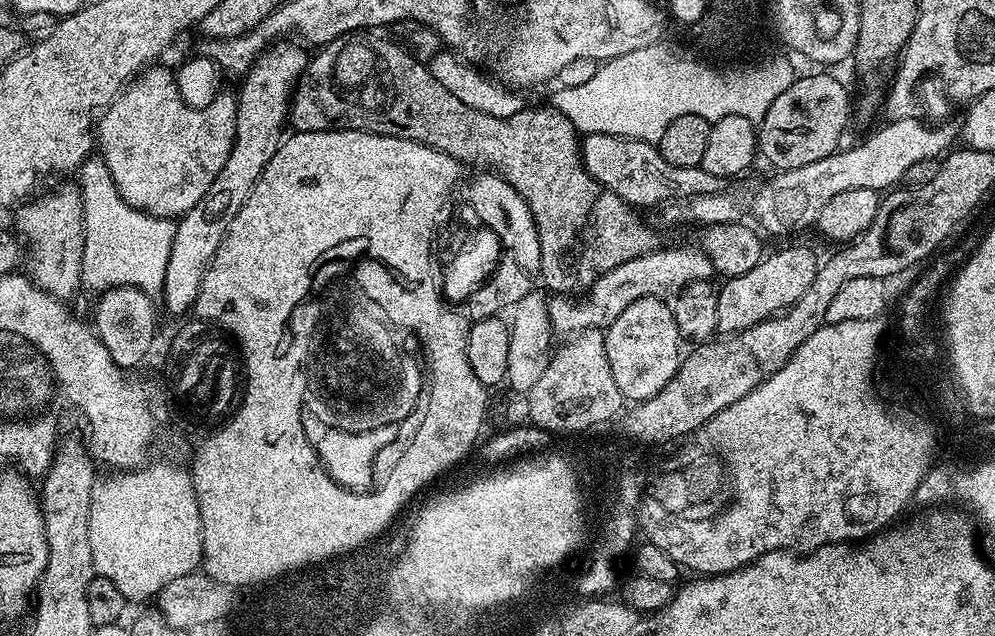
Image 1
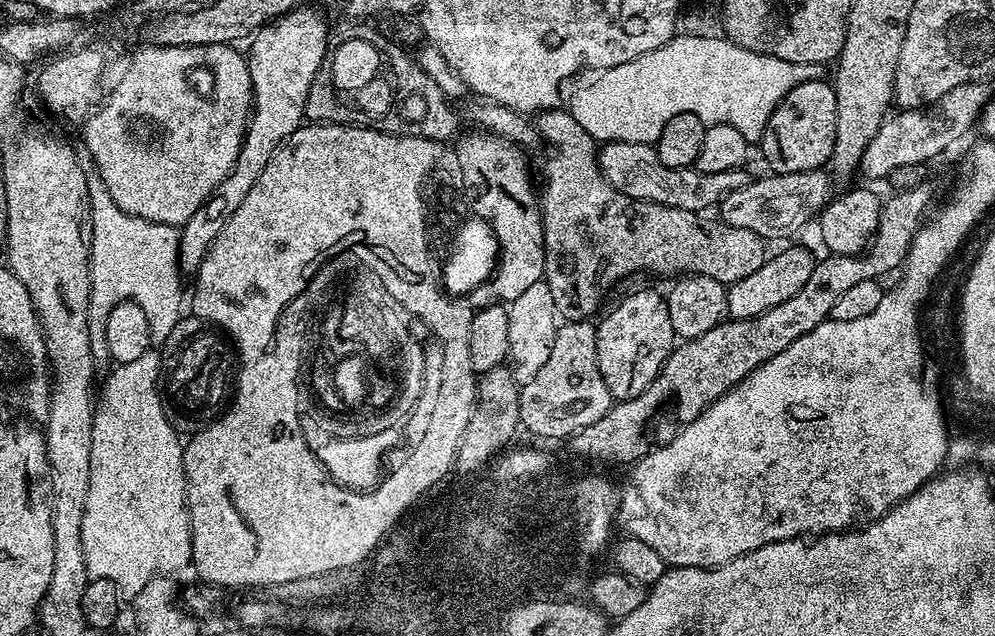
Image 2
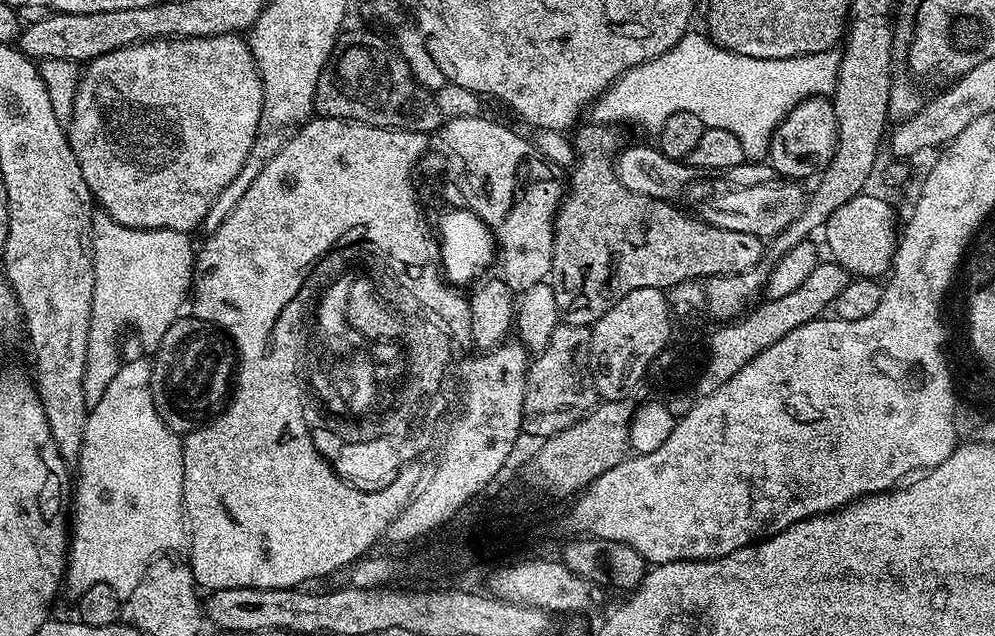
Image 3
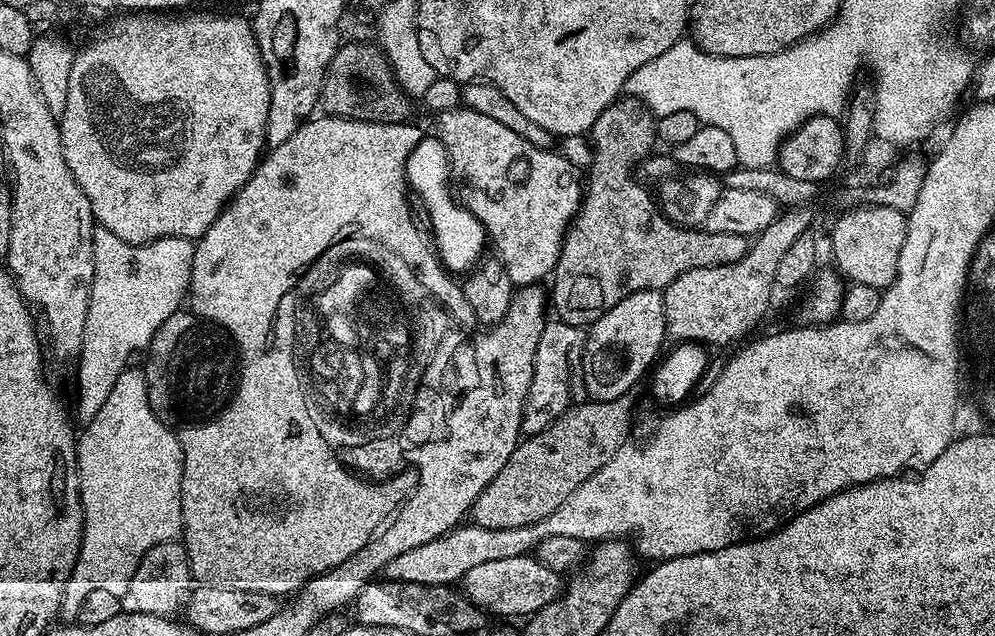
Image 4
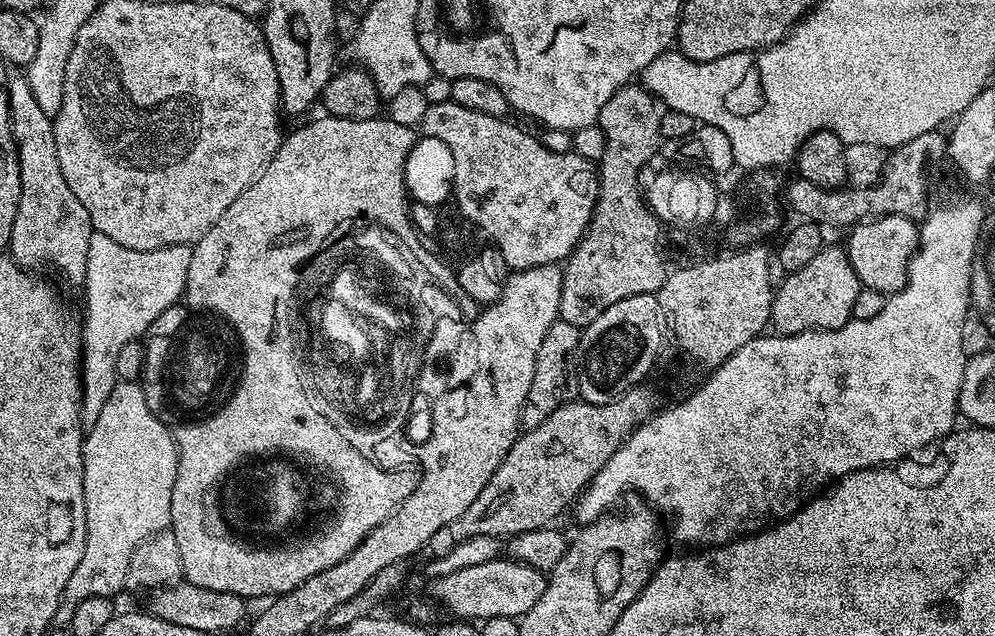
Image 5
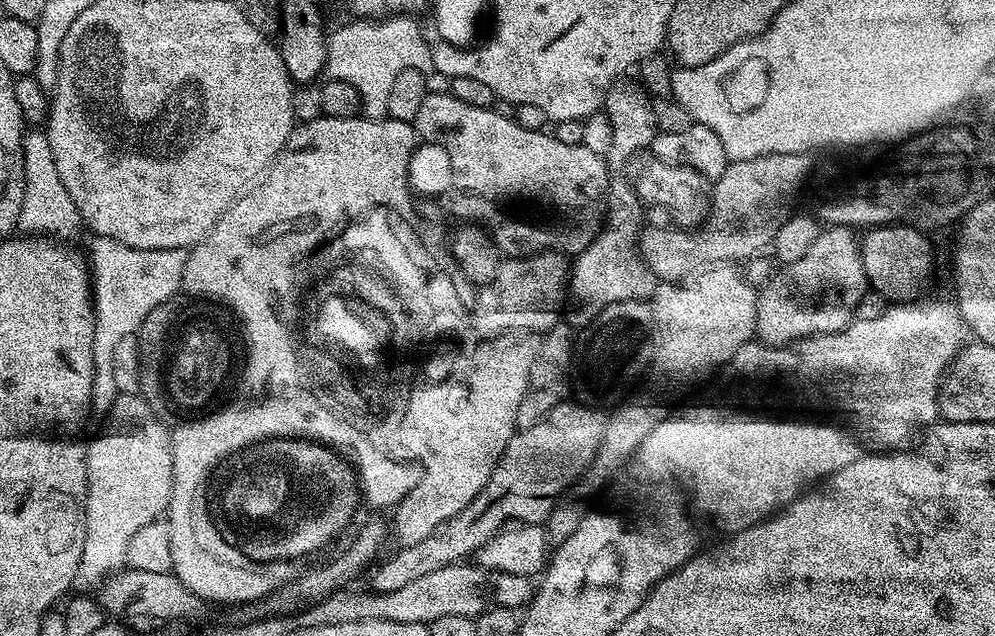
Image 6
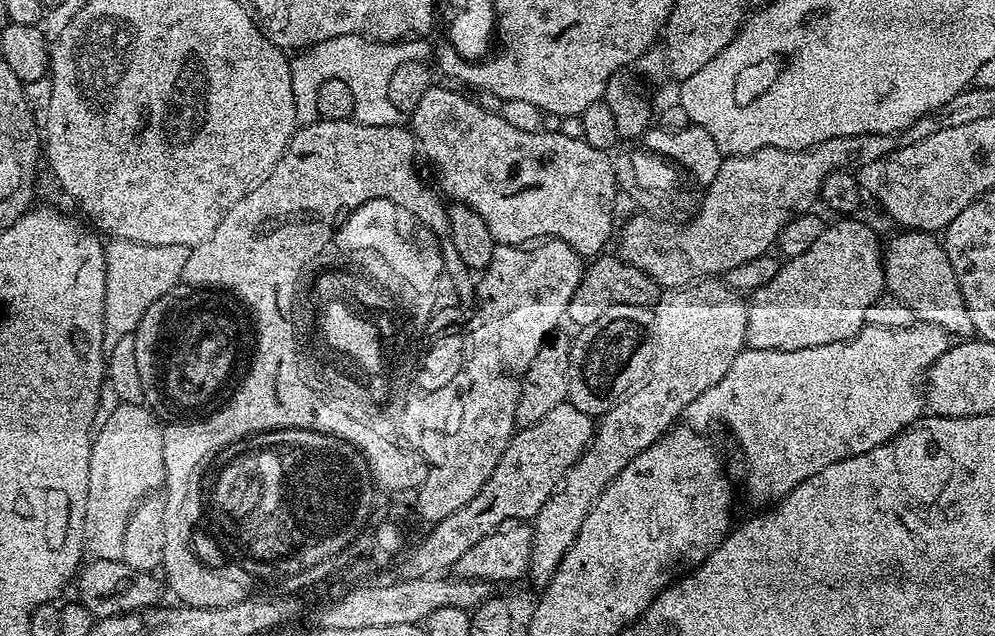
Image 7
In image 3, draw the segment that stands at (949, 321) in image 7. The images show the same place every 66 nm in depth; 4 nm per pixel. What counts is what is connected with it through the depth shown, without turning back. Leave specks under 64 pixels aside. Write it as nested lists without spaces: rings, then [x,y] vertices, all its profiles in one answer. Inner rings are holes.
[[[861,194],[838,206],[825,222],[822,237],[828,243],[828,252],[833,261],[841,264],[852,278],[880,278],[891,269],[896,256],[898,224],[896,212],[880,196]]]

